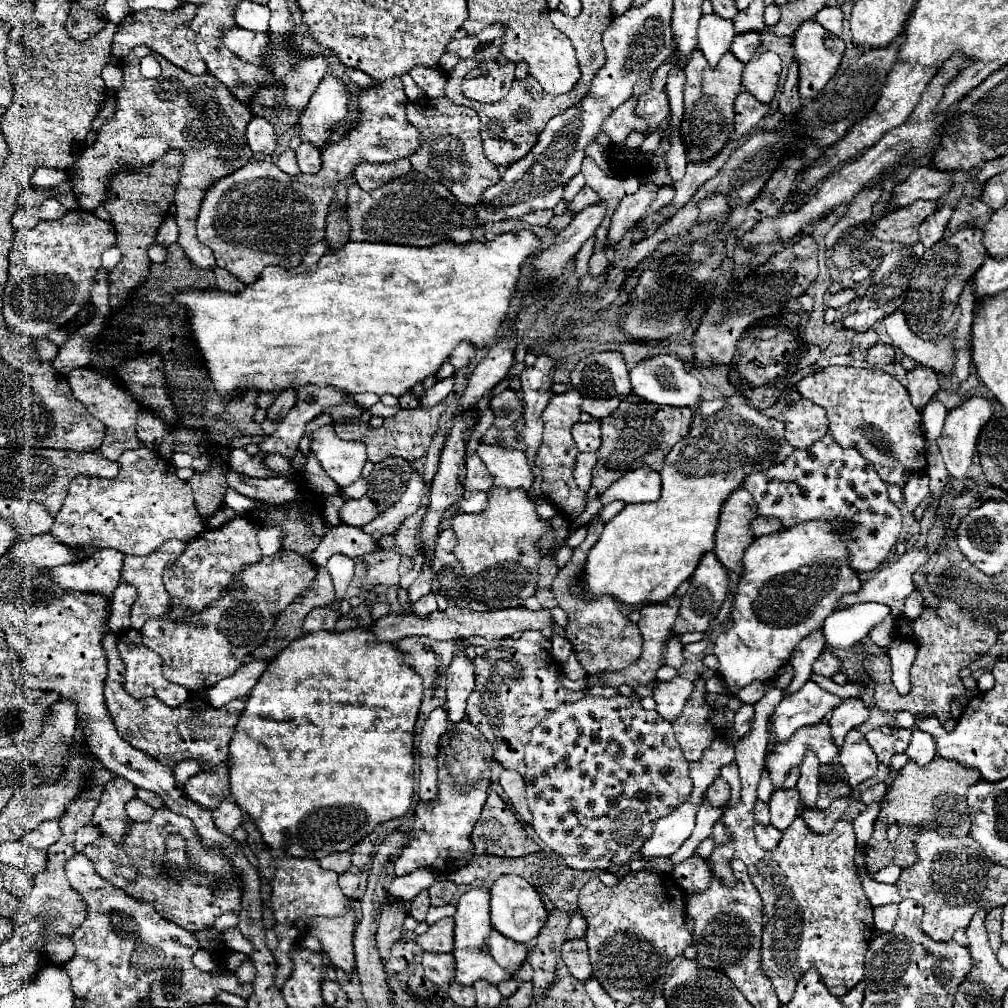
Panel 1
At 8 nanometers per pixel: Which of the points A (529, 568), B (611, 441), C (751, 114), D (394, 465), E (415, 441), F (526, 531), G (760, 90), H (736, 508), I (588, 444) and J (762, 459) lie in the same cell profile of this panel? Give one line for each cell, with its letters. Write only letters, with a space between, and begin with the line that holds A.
A F
B
C
D
E
G
H
I
J

